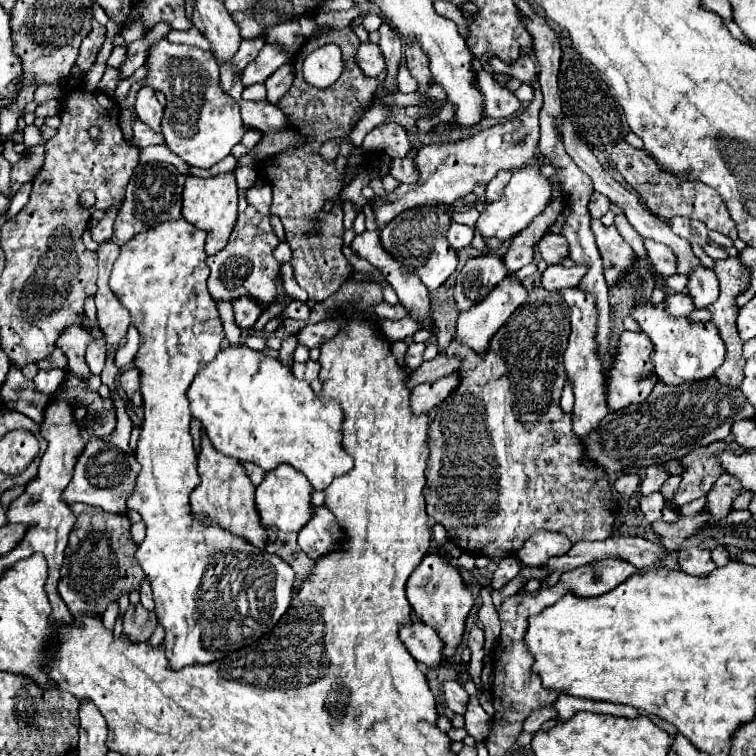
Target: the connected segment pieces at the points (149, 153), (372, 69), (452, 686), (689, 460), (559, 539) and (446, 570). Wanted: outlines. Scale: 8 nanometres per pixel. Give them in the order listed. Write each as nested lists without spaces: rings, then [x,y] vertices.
[[[165,144],[148,146],[140,150],[139,161],[142,164],[149,162],[166,162],[174,164],[184,176],[188,176],[188,164],[176,154],[172,153]]]
[[[362,44],[356,52],[356,64],[362,68],[366,76],[380,76],[386,70],[384,56],[378,48],[378,44]]]
[[[458,680],[444,684],[444,698],[446,698],[448,708],[452,708],[456,714],[464,714],[466,702],[468,702],[468,692],[464,690],[464,686]]]
[[[712,442],[712,446],[704,446],[700,450],[688,452],[684,458],[680,458],[682,464],[682,482],[678,492],[674,494],[674,504],[684,506],[696,498],[704,498],[712,484],[724,474],[720,468],[720,462],[714,458],[718,450],[736,450],[742,452],[744,448],[738,446],[736,442],[726,444],[726,442]]]
[[[540,530],[540,534],[532,534],[532,538],[528,538],[520,550],[516,550],[516,556],[524,566],[540,566],[550,556],[562,556],[570,548],[572,542],[564,538],[564,534]]]
[[[430,552],[424,556],[420,566],[410,574],[406,584],[406,598],[412,610],[422,618],[424,624],[432,626],[444,642],[444,658],[450,658],[464,634],[464,620],[474,604],[472,594],[458,574],[458,570],[446,562],[438,552]]]

